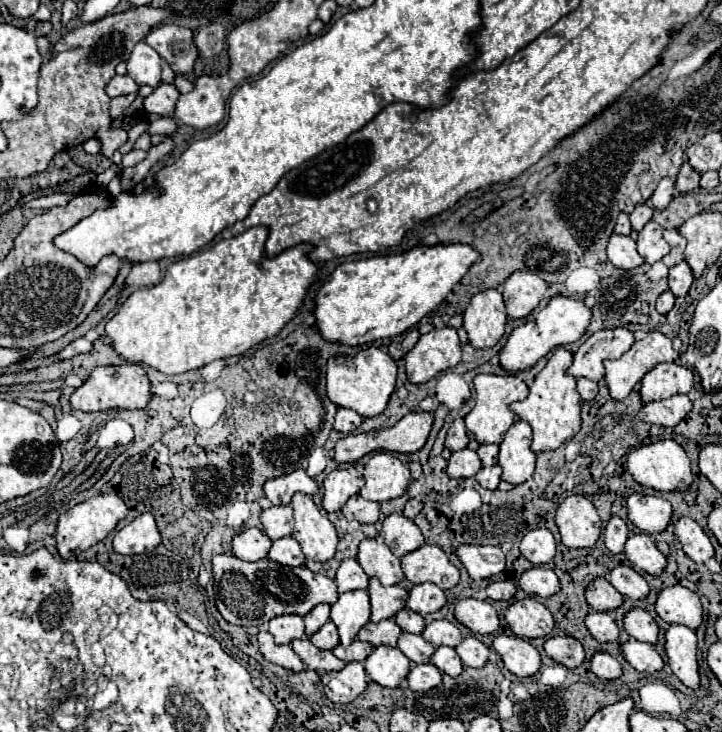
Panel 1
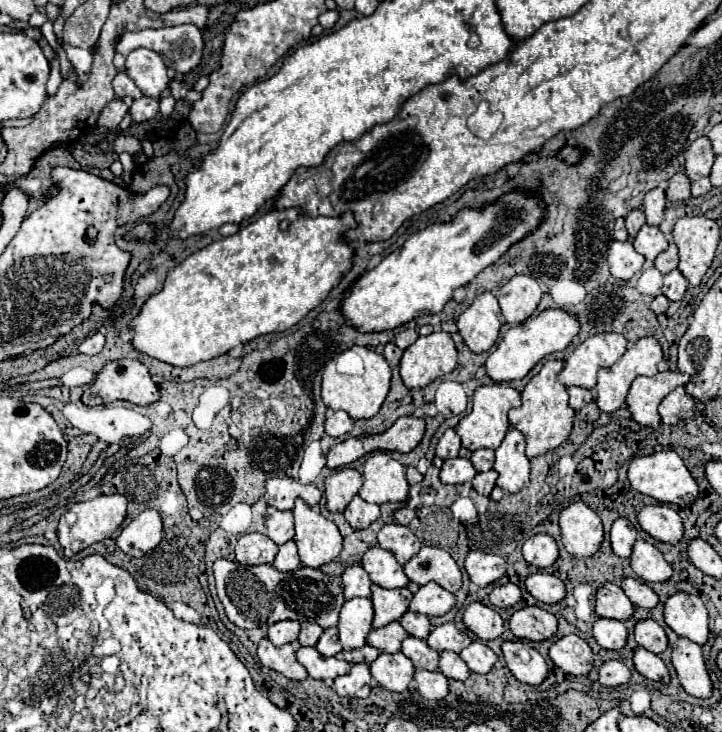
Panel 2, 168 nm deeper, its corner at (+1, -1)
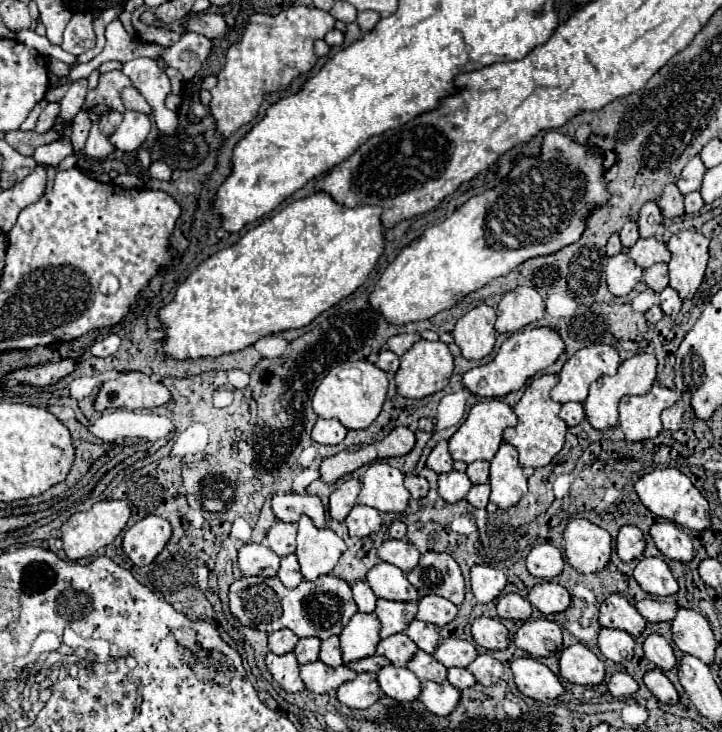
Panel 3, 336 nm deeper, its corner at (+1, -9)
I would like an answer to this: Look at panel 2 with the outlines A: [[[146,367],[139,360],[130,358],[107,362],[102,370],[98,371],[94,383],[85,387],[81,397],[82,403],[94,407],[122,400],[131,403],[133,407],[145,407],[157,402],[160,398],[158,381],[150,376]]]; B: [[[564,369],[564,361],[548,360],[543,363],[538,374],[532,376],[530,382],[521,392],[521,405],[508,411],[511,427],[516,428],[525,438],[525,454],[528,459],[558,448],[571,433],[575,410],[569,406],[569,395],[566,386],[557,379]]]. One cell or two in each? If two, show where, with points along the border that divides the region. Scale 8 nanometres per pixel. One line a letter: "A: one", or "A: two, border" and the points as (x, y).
A: one
B: one

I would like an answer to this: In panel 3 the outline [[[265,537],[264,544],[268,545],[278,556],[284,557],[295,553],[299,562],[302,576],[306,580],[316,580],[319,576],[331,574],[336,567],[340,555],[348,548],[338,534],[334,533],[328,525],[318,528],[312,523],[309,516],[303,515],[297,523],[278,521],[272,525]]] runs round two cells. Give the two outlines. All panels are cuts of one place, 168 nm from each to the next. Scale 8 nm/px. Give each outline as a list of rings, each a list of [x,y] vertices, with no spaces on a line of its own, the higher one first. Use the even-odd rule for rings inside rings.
[[[303,515],[297,522],[297,547],[295,556],[302,576],[316,580],[319,576],[331,574],[340,555],[348,546],[328,525],[318,528],[309,516]]]
[[[278,521],[272,525],[265,537],[268,545],[278,556],[284,557],[295,553],[297,547],[297,523]]]

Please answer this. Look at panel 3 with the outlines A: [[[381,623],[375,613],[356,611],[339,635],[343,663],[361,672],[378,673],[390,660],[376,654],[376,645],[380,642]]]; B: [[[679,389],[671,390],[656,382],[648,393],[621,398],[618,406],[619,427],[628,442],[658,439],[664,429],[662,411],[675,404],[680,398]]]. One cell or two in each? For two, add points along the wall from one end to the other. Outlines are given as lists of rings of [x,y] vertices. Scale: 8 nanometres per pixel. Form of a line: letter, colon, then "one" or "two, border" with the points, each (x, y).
A: two, border (375, 653), (359, 659), (344, 663)
B: one

